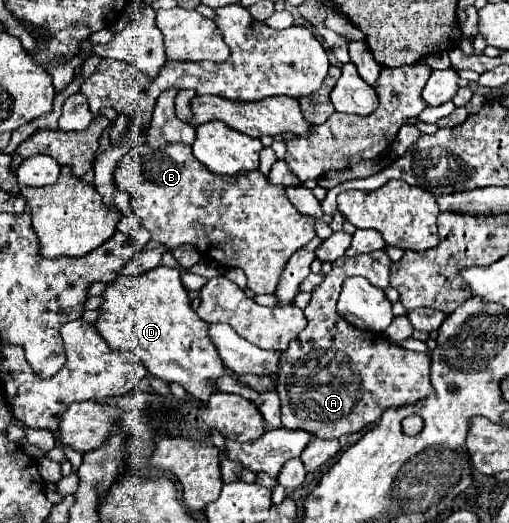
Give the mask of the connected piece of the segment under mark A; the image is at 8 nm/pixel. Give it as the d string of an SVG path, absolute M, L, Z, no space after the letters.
M381 248L377 252L359 254L359 256L343 256L331 264L331 272L325 274L323 282L311 292L311 302L305 308L307 326L305 330L289 344L279 358L279 372L277 372L277 394L281 398L281 420L285 428L291 430L307 430L323 440L333 440L343 434L353 434L363 430L369 424L377 424L381 414L387 408L401 408L415 404L427 396L433 396L433 386L429 378L429 356L421 352L413 352L401 346L393 346L385 342L383 334L369 334L351 326L345 318L337 314L335 302L341 292L341 284L349 276L363 276L377 288L389 286L389 266L391 258Z

